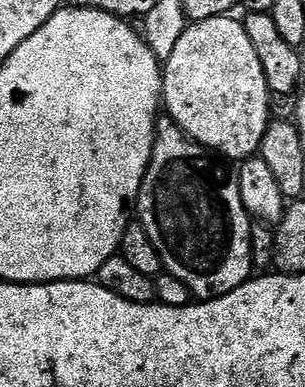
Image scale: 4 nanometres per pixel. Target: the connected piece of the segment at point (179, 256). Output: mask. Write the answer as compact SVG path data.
M169 116L159 117L154 127L152 156L138 193L136 218L148 232L152 244L156 244L165 273L184 280L191 295L198 300L219 298L240 288L250 281L255 269L250 243L252 219L242 203L235 171L225 165L229 166L189 138Z

